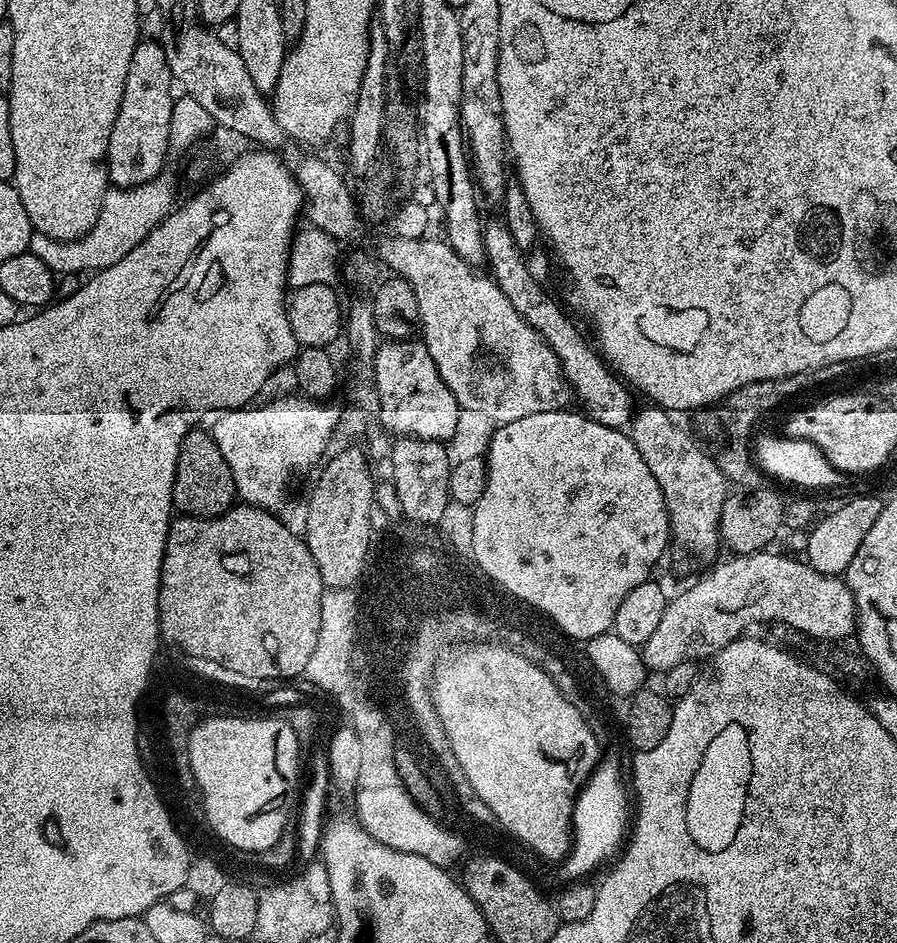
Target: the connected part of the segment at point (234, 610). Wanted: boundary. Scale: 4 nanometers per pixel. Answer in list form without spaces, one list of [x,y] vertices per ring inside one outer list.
[[[237,503],[220,516],[211,516],[203,520],[197,516],[177,515],[168,525],[168,537],[162,558],[160,571],[161,611],[163,613],[164,632],[174,641],[184,645],[188,651],[202,657],[209,657],[212,661],[219,661],[228,669],[235,669],[240,673],[249,673],[261,682],[267,680],[288,680],[291,676],[300,676],[307,665],[310,654],[314,651],[314,644],[318,641],[319,622],[322,609],[322,574],[310,554],[307,543],[299,535],[296,536],[279,520],[279,515],[273,514],[266,508],[255,508],[253,504]]]

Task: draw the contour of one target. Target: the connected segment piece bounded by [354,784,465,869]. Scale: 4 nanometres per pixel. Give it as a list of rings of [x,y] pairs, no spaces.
[[[399,784],[369,789],[361,788],[356,794],[354,815],[361,826],[378,842],[394,850],[418,854],[434,862],[440,868],[451,869],[452,864],[458,863],[459,865],[465,859],[463,838],[458,833],[443,828],[437,817],[423,812],[414,802],[414,798],[410,798],[410,794]]]

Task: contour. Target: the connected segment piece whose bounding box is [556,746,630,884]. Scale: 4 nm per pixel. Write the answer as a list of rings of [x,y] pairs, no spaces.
[[[613,746],[607,747],[603,756],[596,763],[595,770],[588,777],[572,811],[572,843],[569,853],[557,865],[559,883],[569,884],[583,879],[606,858],[619,851],[625,839],[630,822],[630,798],[622,782],[620,752]]]

